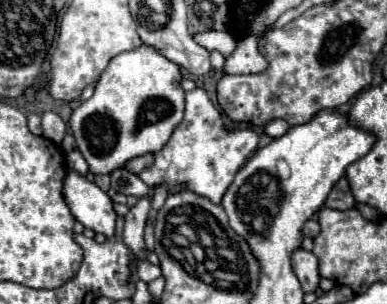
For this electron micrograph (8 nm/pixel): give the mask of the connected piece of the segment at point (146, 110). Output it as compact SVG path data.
M149 45L119 53L109 61L93 97L83 101L69 119L77 149L91 173L111 173L135 157L157 153L165 147L185 111L181 79L179 67Z

